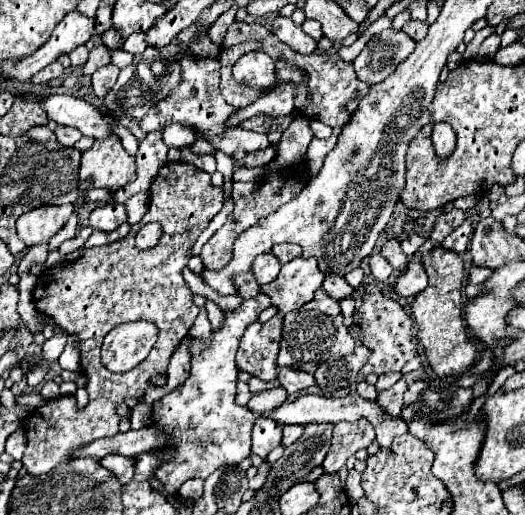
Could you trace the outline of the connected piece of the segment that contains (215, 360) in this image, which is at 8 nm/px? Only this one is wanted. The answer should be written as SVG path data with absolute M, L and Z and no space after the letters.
M259 293L257 297L249 299L249 303L241 303L239 309L225 311L221 327L213 331L209 339L193 339L189 345L191 375L187 381L151 405L153 423L149 427L155 427L169 437L163 449L171 449L173 453L171 459L165 459L155 467L155 477L167 489L167 493L175 495L187 479L207 479L219 467L237 465L251 455L251 429L255 415L247 407L239 407L235 403L235 353L245 327L255 323L259 313L269 305L269 297Z

